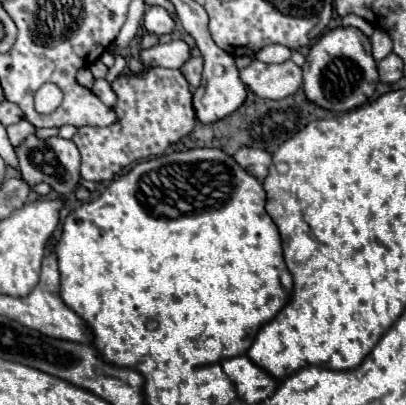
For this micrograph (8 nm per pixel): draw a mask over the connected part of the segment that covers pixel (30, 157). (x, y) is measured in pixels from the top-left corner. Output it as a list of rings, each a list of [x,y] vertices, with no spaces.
[[[30,134],[20,146],[16,146],[18,156],[18,168],[26,182],[38,184],[46,182],[50,184],[60,196],[72,196],[78,182],[80,182],[80,152],[72,140],[64,140],[60,136],[50,136],[46,140],[38,138],[36,134]]]

